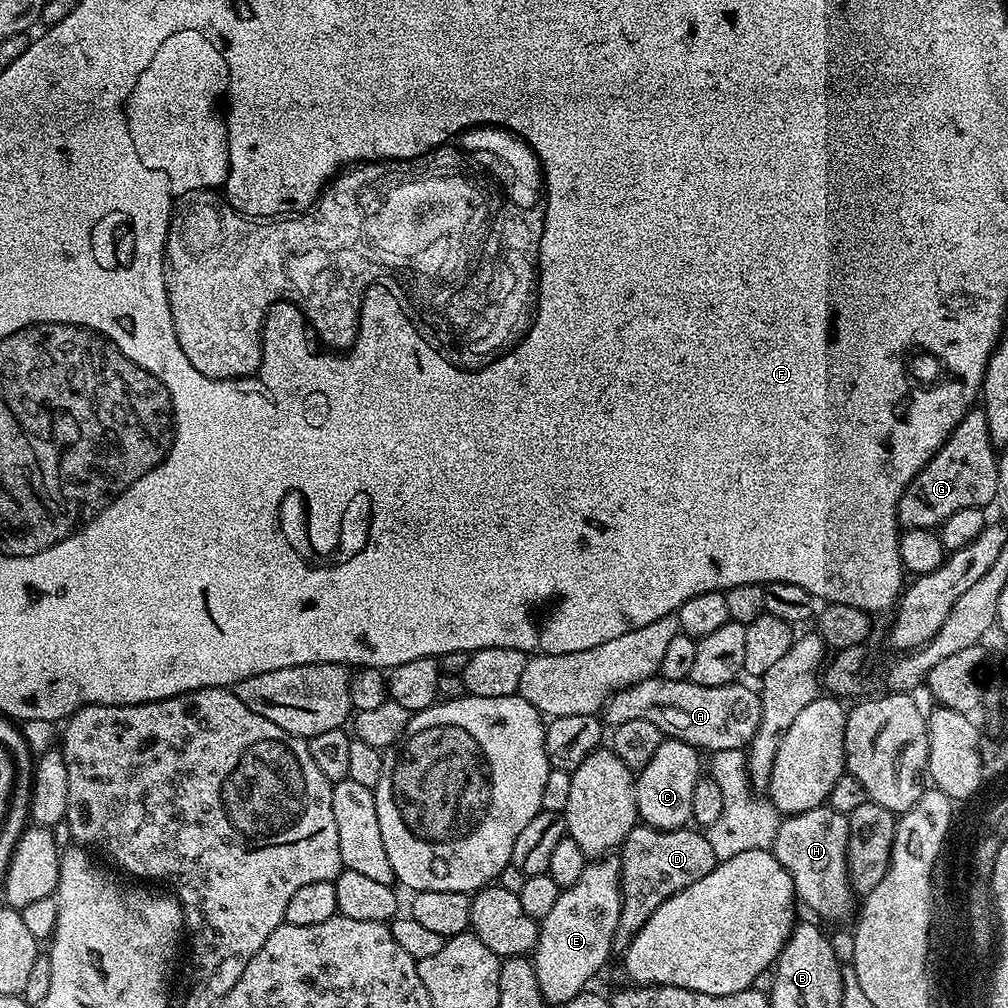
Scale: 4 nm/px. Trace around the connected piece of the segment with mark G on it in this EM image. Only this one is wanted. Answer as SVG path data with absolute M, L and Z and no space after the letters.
M973 407L958 422L958 426L944 440L941 448L922 466L922 470L906 486L902 498L896 507L897 521L904 528L931 528L939 529L941 524L950 518L950 514L958 514L958 510L967 508L987 509L995 501L995 490L998 485L998 452L990 438L986 426L986 414L983 407Z

